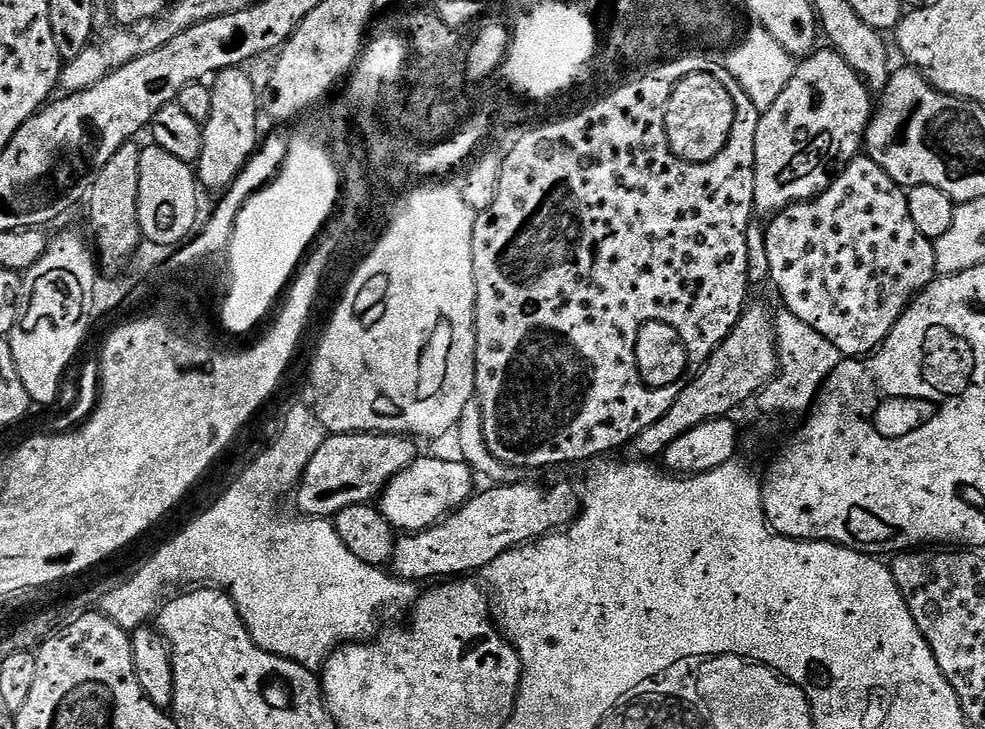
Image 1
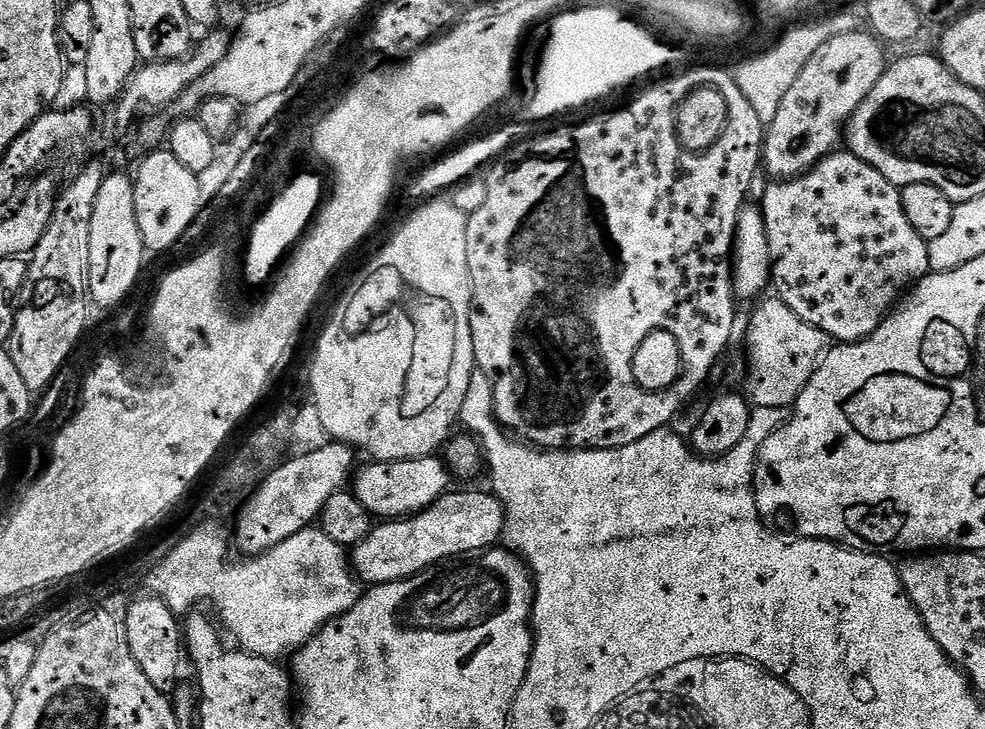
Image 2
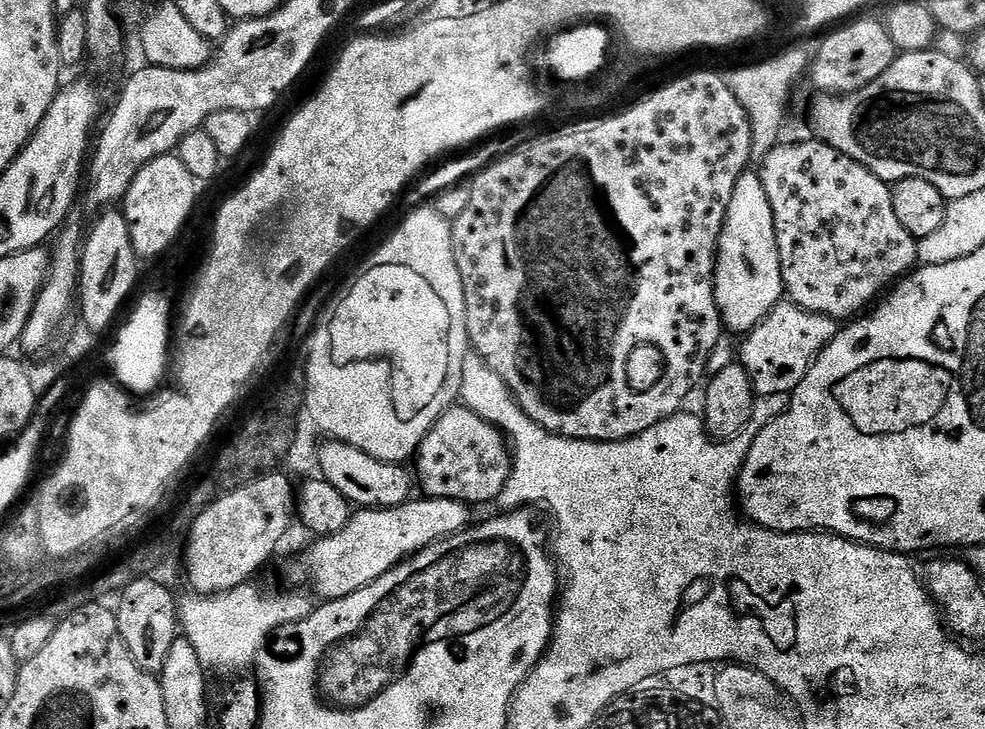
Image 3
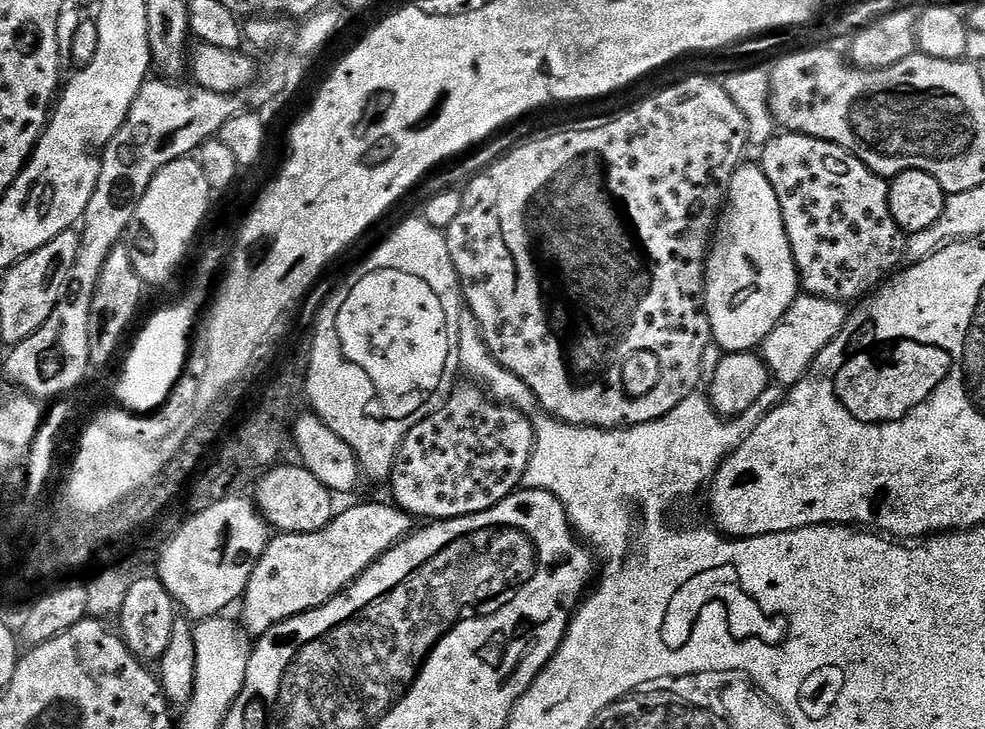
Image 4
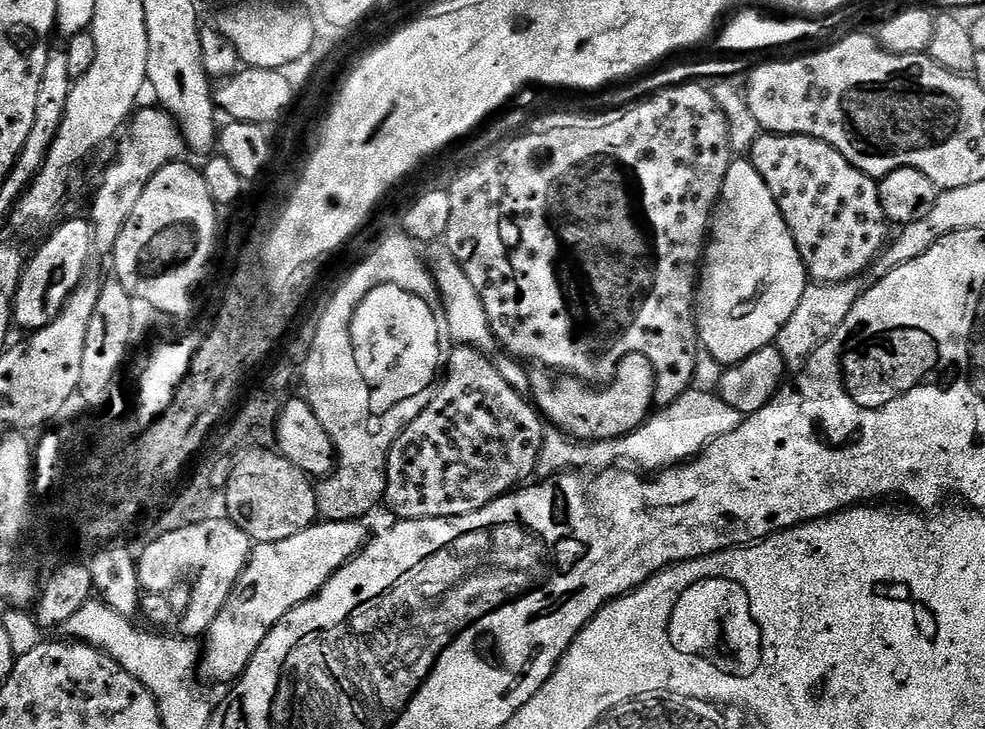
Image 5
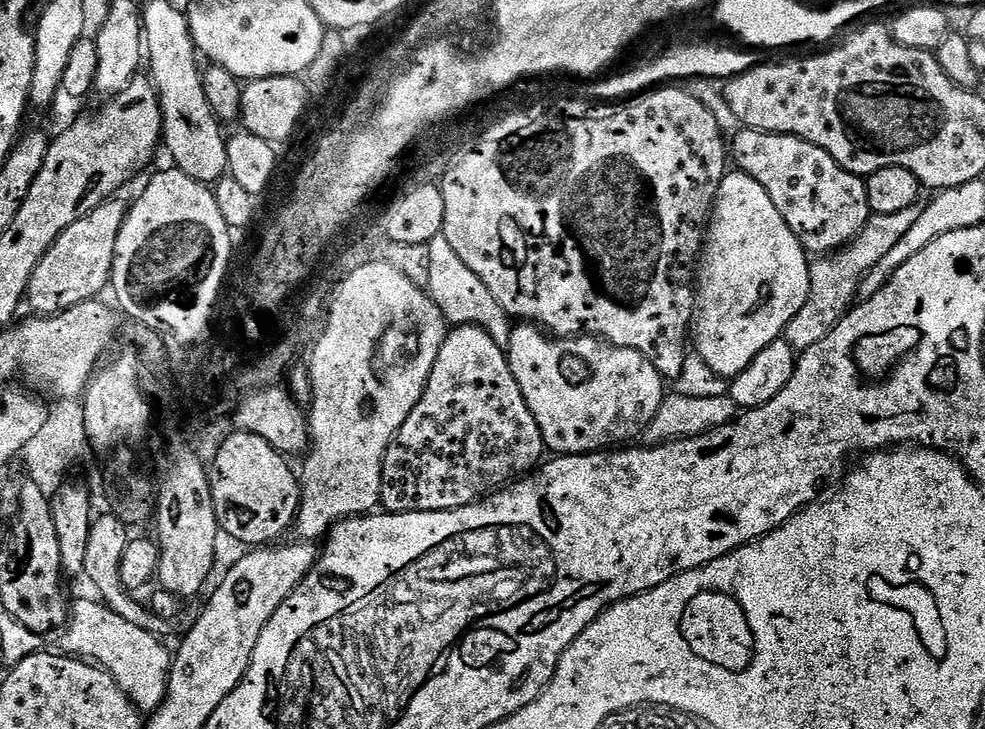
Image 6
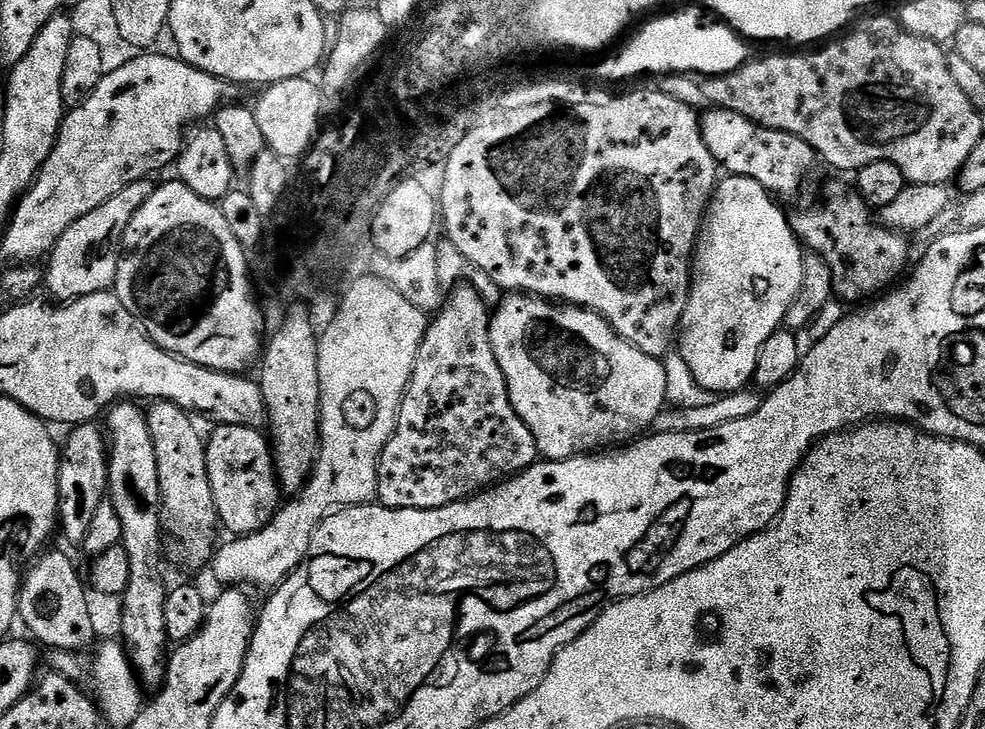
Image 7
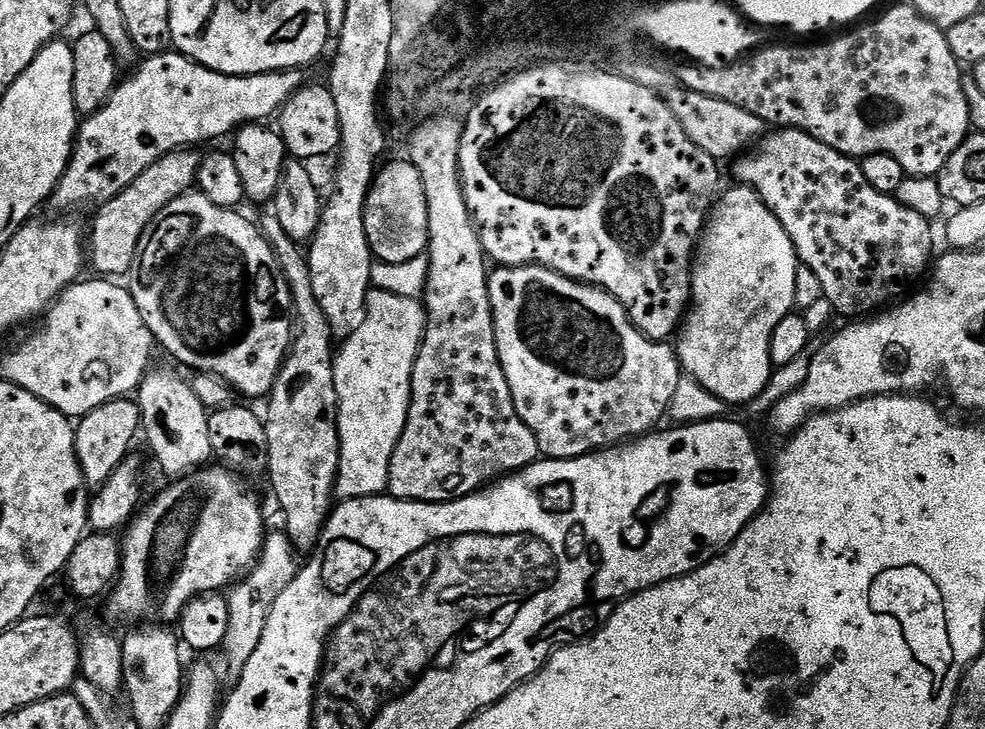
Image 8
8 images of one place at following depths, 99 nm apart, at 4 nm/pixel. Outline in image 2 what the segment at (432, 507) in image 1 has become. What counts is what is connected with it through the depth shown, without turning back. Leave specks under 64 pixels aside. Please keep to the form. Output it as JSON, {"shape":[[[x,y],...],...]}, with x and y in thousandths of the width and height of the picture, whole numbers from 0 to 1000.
{"shape":[[[429,626],[423,631],[374,635],[378,636],[372,638],[370,643],[366,641],[356,654],[355,674],[382,711],[409,711],[420,702],[432,700],[457,669],[457,649],[450,630],[443,626]]]}

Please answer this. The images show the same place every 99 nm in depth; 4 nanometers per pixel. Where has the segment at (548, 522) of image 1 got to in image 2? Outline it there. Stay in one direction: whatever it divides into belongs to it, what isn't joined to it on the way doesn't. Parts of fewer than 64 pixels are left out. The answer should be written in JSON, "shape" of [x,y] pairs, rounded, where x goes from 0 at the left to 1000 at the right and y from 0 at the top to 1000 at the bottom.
{"shape":[[[456,672],[446,680],[432,700],[420,702],[409,711],[394,711],[383,717],[368,743],[359,748],[355,757],[355,772],[364,794],[371,802],[381,804],[395,801],[422,790],[425,785],[434,785],[450,775],[452,771],[462,770],[464,765],[474,764],[476,760],[487,760],[501,750],[512,734],[512,693],[498,674],[491,675],[462,675]]]}

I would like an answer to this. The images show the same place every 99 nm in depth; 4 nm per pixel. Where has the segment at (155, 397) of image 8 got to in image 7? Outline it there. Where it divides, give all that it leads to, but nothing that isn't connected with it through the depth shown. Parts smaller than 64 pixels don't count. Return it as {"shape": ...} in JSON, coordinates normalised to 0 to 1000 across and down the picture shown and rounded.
{"shape":[[[173,550],[155,553],[148,569],[160,630],[163,726],[170,737],[175,735],[175,754],[187,778],[193,782],[208,781],[221,749],[219,724],[222,720],[212,647],[209,645],[210,610],[206,599],[203,601],[194,569]]]}

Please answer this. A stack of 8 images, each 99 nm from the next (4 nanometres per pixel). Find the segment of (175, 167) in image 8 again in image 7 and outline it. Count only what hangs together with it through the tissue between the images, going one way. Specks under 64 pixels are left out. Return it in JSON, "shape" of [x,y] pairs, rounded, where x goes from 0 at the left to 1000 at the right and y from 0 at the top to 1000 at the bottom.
{"shape":[[[147,244],[140,250],[132,250],[116,272],[104,277],[99,288],[91,288],[75,310],[63,321],[63,326],[53,339],[51,350],[48,353],[49,373],[47,368],[47,395],[58,406],[56,410],[61,414],[78,412],[91,403],[111,399],[118,388],[120,365],[122,364],[122,351],[110,351],[114,344],[123,339],[128,316],[140,294],[140,288],[152,272],[156,252],[153,246]]]}

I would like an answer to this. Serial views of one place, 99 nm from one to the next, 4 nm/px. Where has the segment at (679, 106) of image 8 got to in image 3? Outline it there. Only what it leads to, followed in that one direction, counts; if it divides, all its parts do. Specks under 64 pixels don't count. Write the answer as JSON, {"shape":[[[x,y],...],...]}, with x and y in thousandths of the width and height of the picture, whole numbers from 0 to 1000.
{"shape":[[[821,189],[813,198],[789,198],[782,211],[778,211],[770,235],[778,272],[782,272],[786,288],[794,387],[803,416],[820,428],[842,433],[844,439],[861,442],[872,435],[890,407],[901,402],[931,366],[932,331],[922,320],[920,310],[916,310],[916,305],[912,305],[903,248],[888,241],[875,228],[875,222],[855,211],[855,206],[847,206],[847,200],[834,192]]]}

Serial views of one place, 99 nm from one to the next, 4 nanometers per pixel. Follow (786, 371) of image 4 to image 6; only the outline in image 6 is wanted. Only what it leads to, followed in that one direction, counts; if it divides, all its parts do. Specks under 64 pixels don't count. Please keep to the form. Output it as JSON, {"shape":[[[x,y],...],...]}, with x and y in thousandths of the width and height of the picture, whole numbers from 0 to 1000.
{"shape":[[[927,283],[920,288],[912,288],[910,294],[887,294],[881,300],[880,314],[873,320],[864,335],[823,358],[820,374],[822,376],[822,403],[818,409],[814,425],[802,436],[796,453],[795,465],[810,486],[822,480],[829,469],[835,469],[847,447],[851,447],[853,438],[866,421],[870,410],[875,381],[887,365],[887,359],[902,347],[914,328],[932,305],[934,285]]]}

